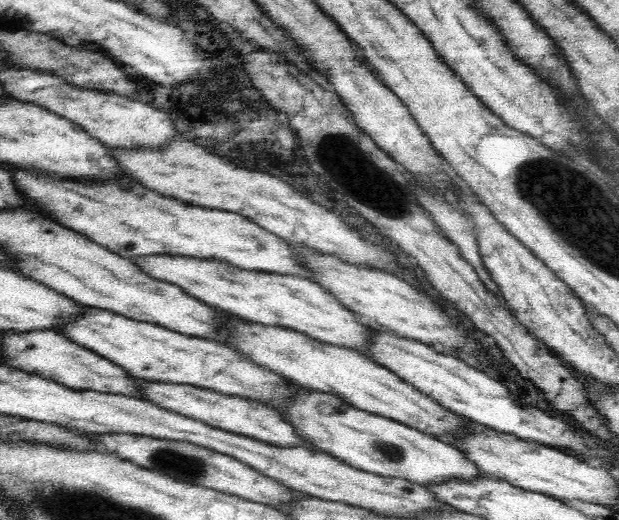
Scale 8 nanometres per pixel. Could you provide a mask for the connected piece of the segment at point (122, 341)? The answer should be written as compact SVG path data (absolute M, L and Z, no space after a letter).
M87 307L77 323L59 331L95 354L123 367L137 380L191 386L219 395L250 399L277 412L287 410L293 399L306 391L301 385L254 363L236 349L223 344L181 335L154 323L131 321L122 315Z

